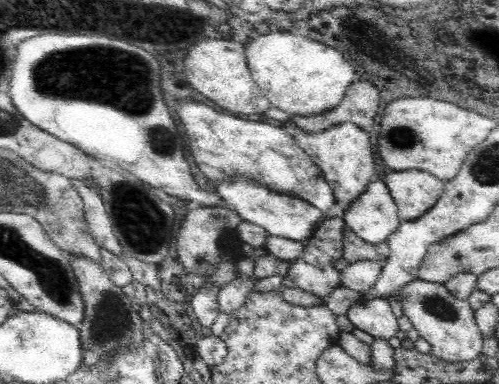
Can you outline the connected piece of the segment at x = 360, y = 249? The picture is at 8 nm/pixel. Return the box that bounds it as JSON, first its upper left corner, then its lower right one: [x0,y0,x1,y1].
[343,227,390,264]

